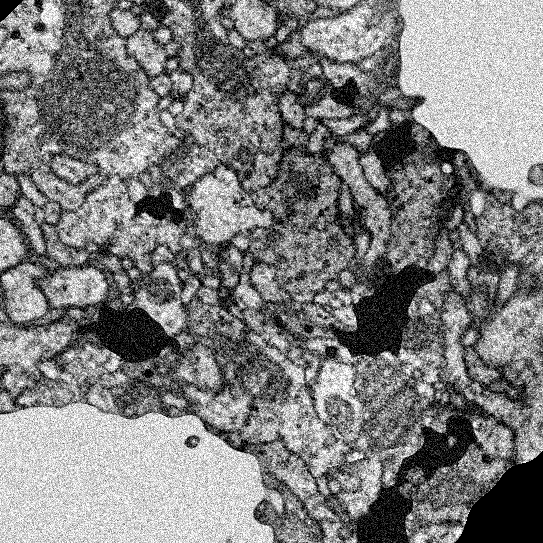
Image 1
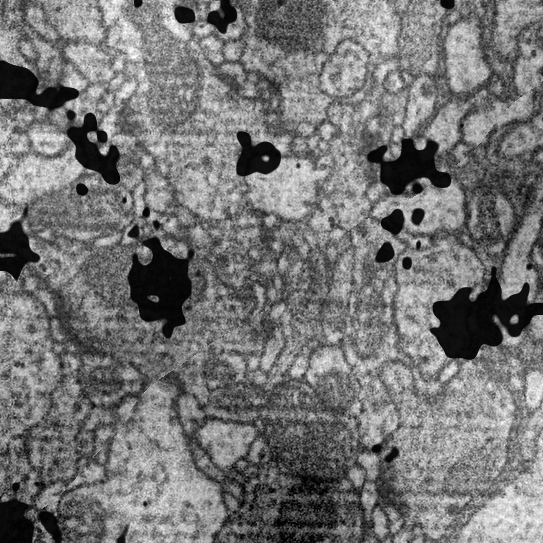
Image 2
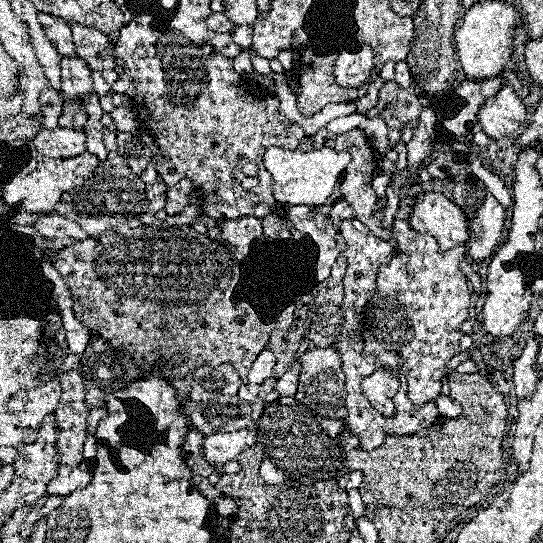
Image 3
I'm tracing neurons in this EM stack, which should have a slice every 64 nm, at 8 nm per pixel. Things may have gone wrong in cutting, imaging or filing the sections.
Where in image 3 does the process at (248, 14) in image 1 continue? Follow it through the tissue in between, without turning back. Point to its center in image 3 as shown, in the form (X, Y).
(91, 45)

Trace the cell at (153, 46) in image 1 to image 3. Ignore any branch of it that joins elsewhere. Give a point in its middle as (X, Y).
(241, 8)

